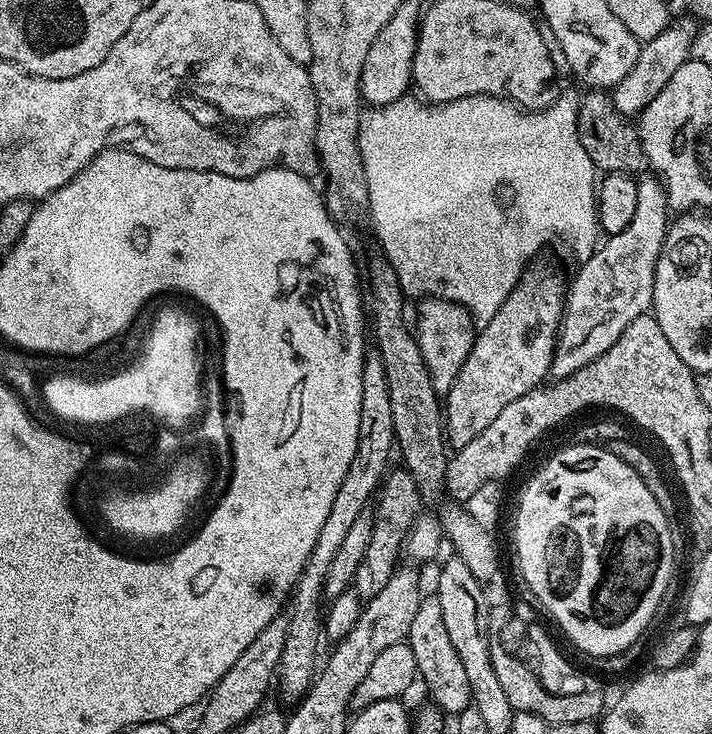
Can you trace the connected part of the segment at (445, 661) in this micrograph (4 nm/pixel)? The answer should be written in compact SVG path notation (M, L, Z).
M434 598L421 599L418 614L410 622L407 644L414 650L414 662L418 662L418 676L432 695L431 703L445 714L459 714L472 703L470 682L466 680L466 670L458 658L458 650L450 642L446 621L442 618L442 606Z

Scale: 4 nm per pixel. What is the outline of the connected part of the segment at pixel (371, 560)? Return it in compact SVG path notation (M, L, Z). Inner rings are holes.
M404 466L393 467L391 471L384 476L378 489L378 495L375 497L374 530L370 534L370 546L366 546L366 554L362 557L362 562L356 571L354 581L354 590L360 596L361 601L366 602L374 598L390 582L390 578L398 569L402 560L402 553L405 551L408 536L412 533L412 528L416 520L422 515L422 501L418 486L415 485L414 478Z

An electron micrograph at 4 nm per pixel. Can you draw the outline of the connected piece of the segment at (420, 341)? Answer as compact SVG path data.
M424 298L419 304L420 317L417 318L416 324L414 322L417 344L421 348L434 390L439 394L447 394L454 386L455 379L471 352L478 328L471 314L461 304L455 304L452 300Z

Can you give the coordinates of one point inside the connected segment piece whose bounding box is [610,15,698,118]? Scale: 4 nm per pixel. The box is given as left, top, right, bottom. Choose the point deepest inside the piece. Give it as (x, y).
(659, 56)

